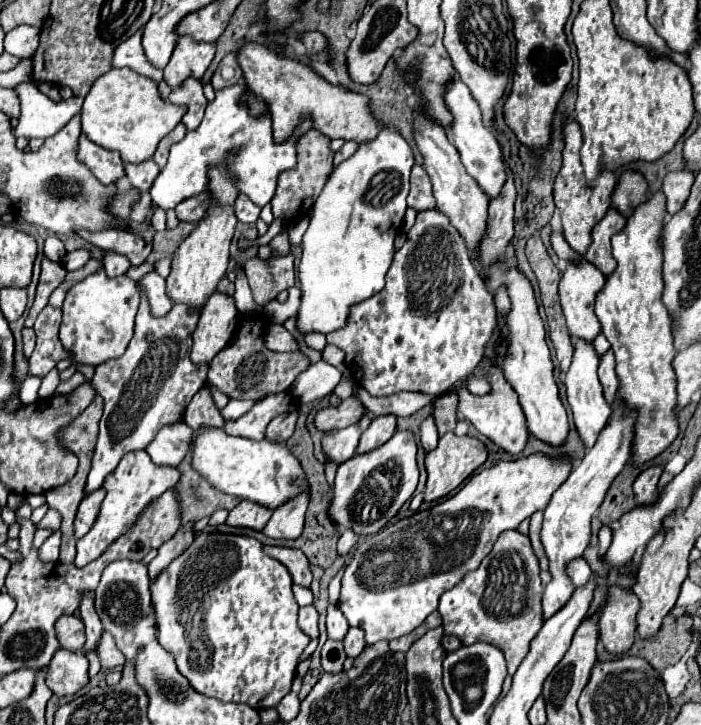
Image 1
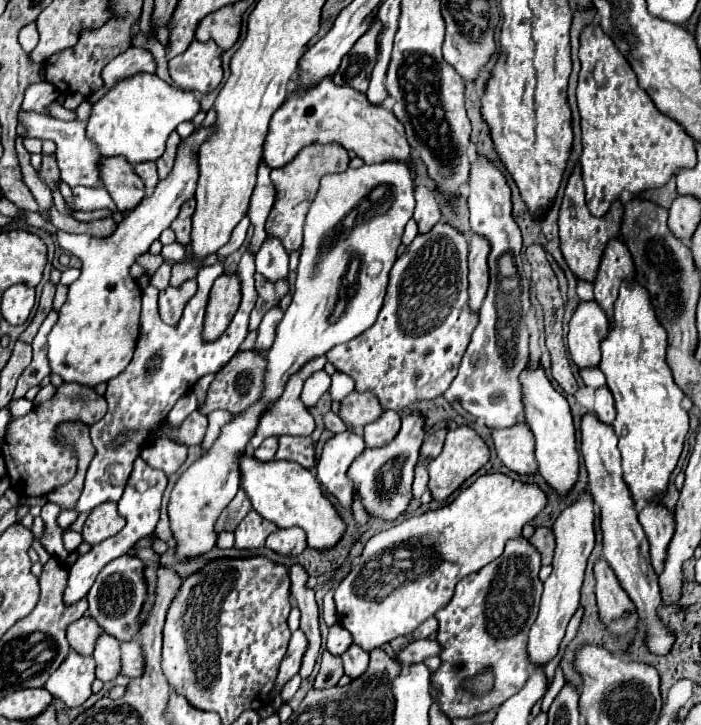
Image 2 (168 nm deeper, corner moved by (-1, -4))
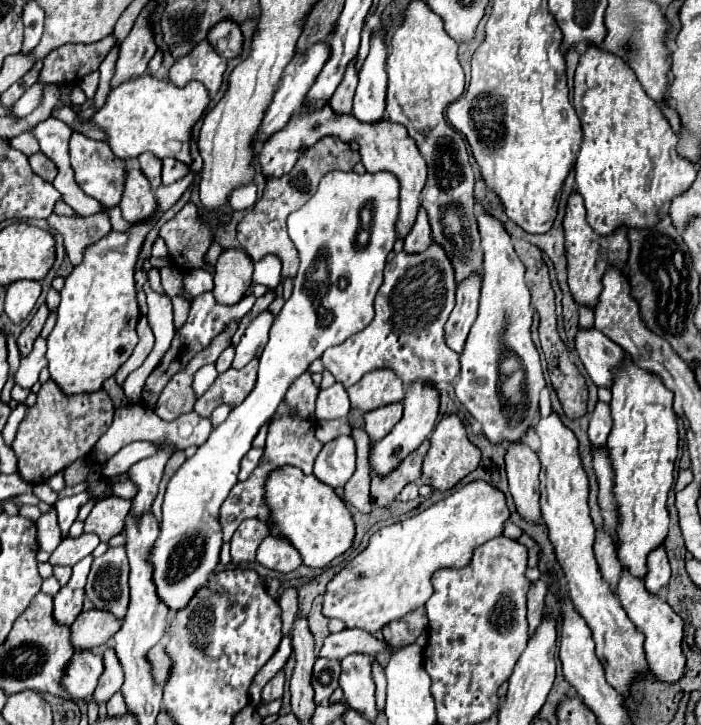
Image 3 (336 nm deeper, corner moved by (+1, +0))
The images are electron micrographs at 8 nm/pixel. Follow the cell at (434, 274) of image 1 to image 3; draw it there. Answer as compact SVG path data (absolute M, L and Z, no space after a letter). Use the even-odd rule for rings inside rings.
M431 244L419 256L409 256L407 252L399 252L385 266L383 284L375 296L375 318L371 320L371 324L365 330L353 334L343 344L331 346L329 350L325 350L321 360L323 360L325 368L337 378L337 382L343 384L343 388L353 386L367 372L373 372L379 368L395 370L397 376L401 376L405 386L409 386L417 378L421 378L433 386L449 384L459 374L459 354L453 352L445 344L445 332L443 332L443 326L445 326L453 306L455 306L455 276L453 276L453 266L449 264L449 258L445 256L445 252L441 252L441 248L437 248L437 244Z

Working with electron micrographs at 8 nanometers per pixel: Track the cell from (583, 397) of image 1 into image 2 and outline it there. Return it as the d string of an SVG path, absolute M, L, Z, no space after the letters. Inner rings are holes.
M587 412L581 418L581 454L585 458L585 466L589 472L591 494L595 498L595 504L601 508L603 558L613 568L623 590L635 602L639 616L647 620L649 650L655 654L667 654L673 644L673 634L657 618L657 608L661 606L661 592L657 584L657 574L653 572L647 538L643 534L641 524L637 522L633 496L621 478L621 456L617 448L617 436L613 432L613 426L603 424L593 412Z

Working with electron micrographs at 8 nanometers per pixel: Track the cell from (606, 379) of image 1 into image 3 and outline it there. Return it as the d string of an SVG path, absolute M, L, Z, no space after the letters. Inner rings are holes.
M597 402L597 408L593 412L593 420L589 422L589 440L591 440L593 450L605 448L607 436L611 432L611 426L613 426L613 420L611 420L609 404Z

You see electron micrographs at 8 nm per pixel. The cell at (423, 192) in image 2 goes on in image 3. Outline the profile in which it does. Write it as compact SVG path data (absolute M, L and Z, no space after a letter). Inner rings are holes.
M421 208L419 216L417 216L417 224L413 226L413 232L409 232L409 236L405 238L405 252L409 254L419 254L425 252L431 244L431 232L429 232L429 220L425 216L425 210Z

